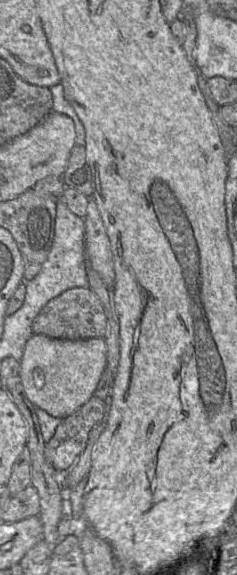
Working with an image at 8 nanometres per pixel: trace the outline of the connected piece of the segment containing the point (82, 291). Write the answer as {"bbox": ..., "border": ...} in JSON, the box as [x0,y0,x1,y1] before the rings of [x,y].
{"bbox":[32,288,107,339],"border":[[[71,288],[51,299],[32,321],[33,334],[54,339],[103,338],[107,330],[106,316],[100,300],[89,288]]]}

